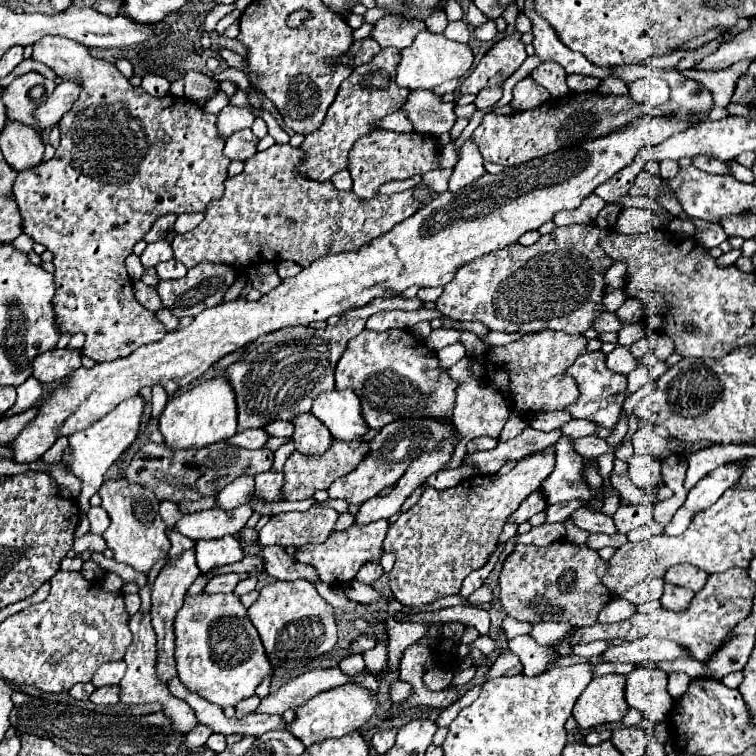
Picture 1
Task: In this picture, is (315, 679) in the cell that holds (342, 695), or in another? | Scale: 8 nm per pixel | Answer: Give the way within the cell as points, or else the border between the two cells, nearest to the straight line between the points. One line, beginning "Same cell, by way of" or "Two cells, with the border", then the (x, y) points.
Two cells, with the border (294, 709), (302, 706), (313, 696), (316, 696), (316, 693), (325, 692), (325, 690), (350, 683)

